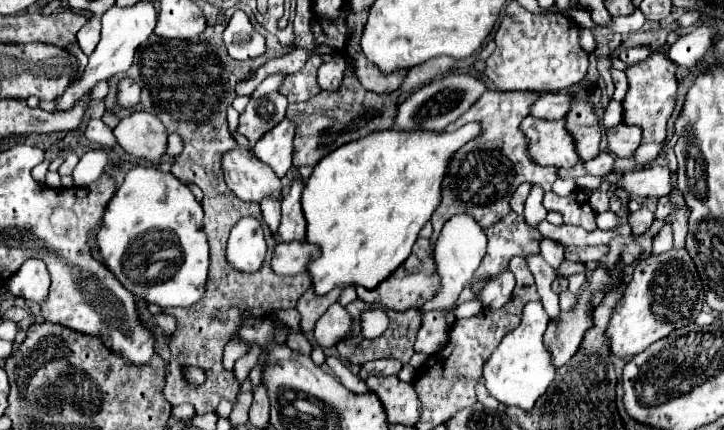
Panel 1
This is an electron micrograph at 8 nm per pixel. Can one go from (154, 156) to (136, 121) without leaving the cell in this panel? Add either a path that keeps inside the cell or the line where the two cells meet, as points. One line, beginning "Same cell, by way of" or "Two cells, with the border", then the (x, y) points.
Same cell, by way of (140, 141)

